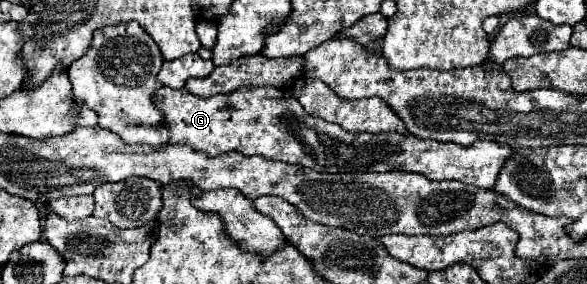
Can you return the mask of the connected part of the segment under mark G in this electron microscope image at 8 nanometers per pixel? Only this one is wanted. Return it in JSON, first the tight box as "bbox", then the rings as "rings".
{"bbox":[154,86,512,190],"rings":[[[162,86],[154,94],[154,104],[164,114],[170,130],[170,144],[186,144],[206,156],[218,156],[236,150],[244,156],[262,156],[278,162],[300,164],[316,172],[418,172],[432,180],[460,180],[476,188],[494,190],[498,170],[506,164],[512,150],[492,140],[478,140],[472,146],[442,144],[420,140],[412,134],[370,134],[346,132],[338,124],[310,116],[290,96],[288,90],[272,86],[238,88],[230,94],[198,98],[186,88],[174,90]]]}

